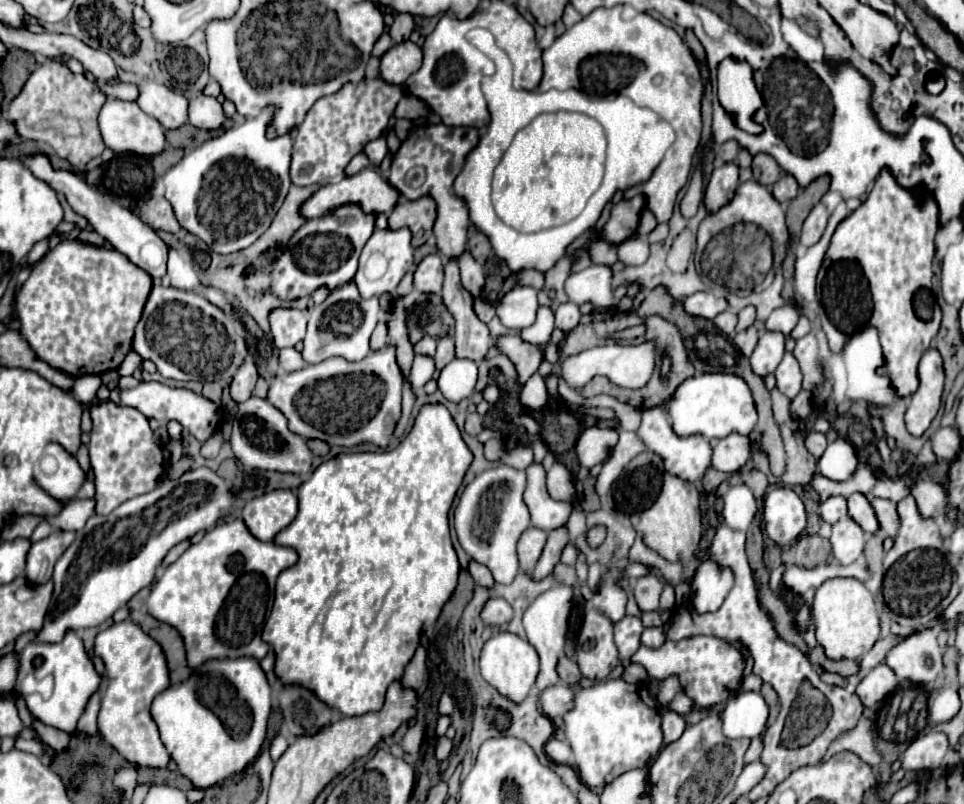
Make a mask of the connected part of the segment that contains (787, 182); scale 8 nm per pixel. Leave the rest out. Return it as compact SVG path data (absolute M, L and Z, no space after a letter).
M784 174L784 176L774 184L774 188L772 188L772 196L774 196L780 204L794 200L794 198L798 196L798 182L794 180L794 176Z

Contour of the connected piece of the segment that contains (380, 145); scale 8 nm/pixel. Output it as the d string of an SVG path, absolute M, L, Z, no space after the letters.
M384 134L380 138L368 142L368 146L364 146L364 154L368 156L368 160L372 164L380 164L384 160L386 152L388 152L388 144L386 144L386 136Z

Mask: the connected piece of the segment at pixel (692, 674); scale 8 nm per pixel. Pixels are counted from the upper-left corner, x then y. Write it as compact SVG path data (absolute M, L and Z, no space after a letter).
M694 636L694 638L682 638L678 642L666 638L666 642L658 648L640 646L636 654L630 658L632 664L640 664L646 668L650 678L666 680L668 676L678 676L684 692L696 702L696 706L706 708L720 704L734 696L742 682L744 672L744 658L736 646L730 642L716 638L716 636Z

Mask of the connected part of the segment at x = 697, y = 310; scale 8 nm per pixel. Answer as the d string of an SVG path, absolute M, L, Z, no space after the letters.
M696 292L696 294L688 296L682 302L682 306L684 306L686 314L690 314L690 316L712 320L712 318L716 318L720 312L724 312L728 308L728 302L724 298L714 296L712 292Z

